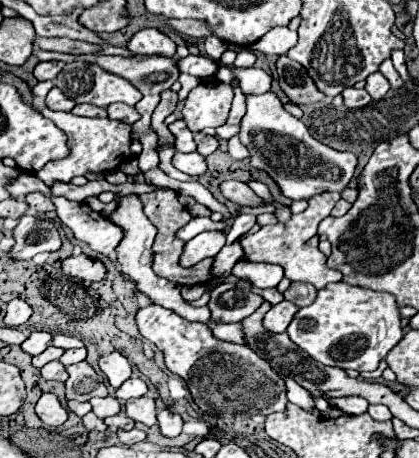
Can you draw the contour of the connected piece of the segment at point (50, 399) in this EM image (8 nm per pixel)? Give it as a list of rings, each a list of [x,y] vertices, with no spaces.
[[[43,394],[35,406],[37,416],[41,418],[41,422],[49,428],[57,428],[63,426],[67,420],[67,412],[65,408],[59,404],[55,394]]]

